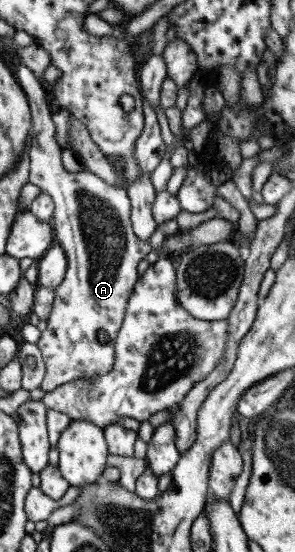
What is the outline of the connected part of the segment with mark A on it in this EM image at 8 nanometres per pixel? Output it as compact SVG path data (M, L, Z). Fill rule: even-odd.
M22 63L17 67L16 81L26 96L30 109L31 143L29 150L28 182L47 193L54 204L51 226L54 231L54 241L65 255L66 269L63 280L54 290L52 303L46 327L39 333L35 346L41 353L45 376L40 382L40 388L53 390L62 384L75 379L91 379L109 373L115 360L114 342L121 326L127 299L131 294L139 271L144 264L144 256L150 251L145 241L139 241L132 232L130 221L130 202L124 188L111 186L86 169L79 173L69 174L60 160L60 146L53 138L54 124L51 121L52 107L46 94L31 70Z

